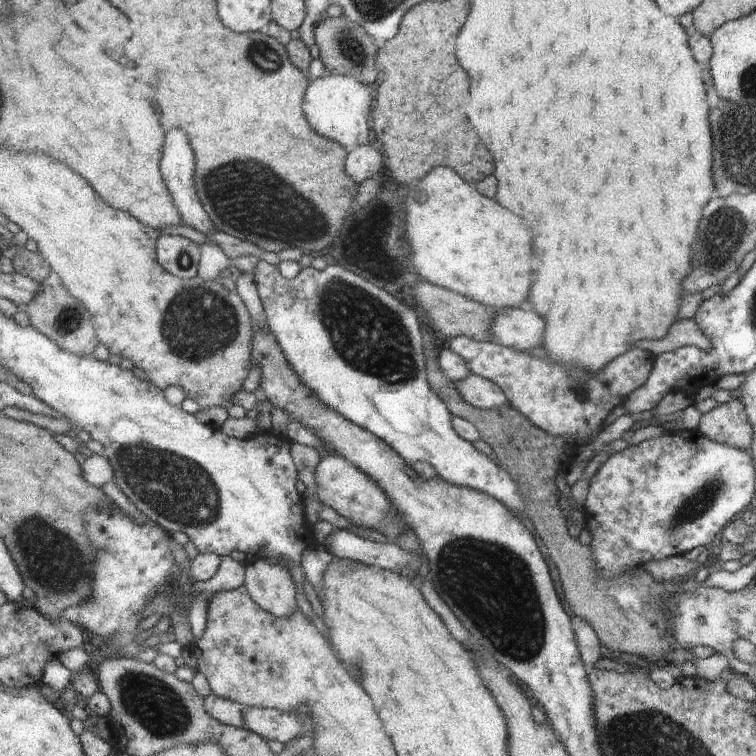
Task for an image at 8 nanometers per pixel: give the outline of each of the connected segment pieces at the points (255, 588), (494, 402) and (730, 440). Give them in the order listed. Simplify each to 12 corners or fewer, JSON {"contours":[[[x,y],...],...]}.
{"contours":[[[246,565],[254,601],[275,616],[291,616],[298,585],[282,565]],[[476,374],[455,382],[469,404],[499,410],[511,405],[495,381]],[[738,399],[701,413],[696,431],[748,452],[752,426]]]}

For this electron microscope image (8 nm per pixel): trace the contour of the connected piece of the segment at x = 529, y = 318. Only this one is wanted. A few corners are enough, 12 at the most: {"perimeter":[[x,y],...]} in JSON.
{"perimeter":[[501,308],[491,341],[520,351],[541,346],[545,318]]}

